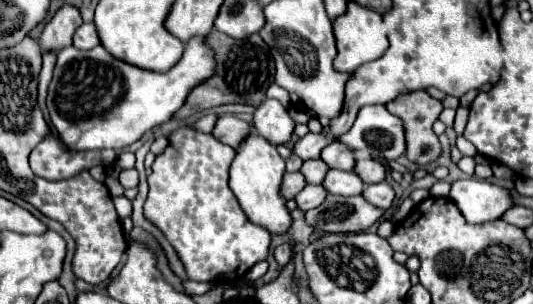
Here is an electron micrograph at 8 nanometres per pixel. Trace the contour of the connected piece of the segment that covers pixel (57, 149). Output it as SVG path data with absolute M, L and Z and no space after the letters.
M50 131L30 155L30 167L48 181L62 181L96 165L110 167L116 163L116 151L72 151Z

